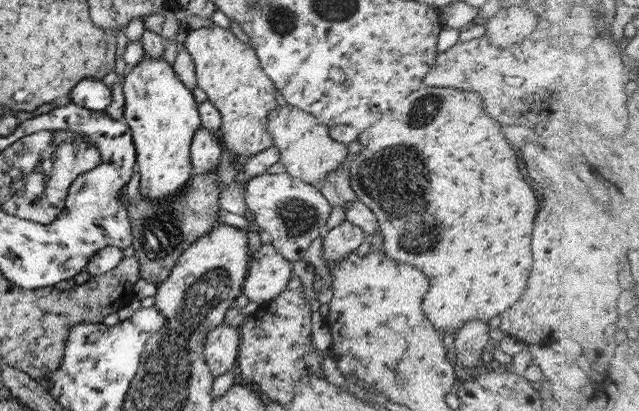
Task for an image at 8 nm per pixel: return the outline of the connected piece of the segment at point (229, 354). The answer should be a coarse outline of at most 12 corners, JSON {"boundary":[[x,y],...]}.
{"boundary":[[237,327],[206,334],[203,358],[213,379],[237,360]]}

